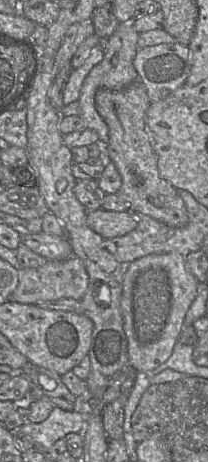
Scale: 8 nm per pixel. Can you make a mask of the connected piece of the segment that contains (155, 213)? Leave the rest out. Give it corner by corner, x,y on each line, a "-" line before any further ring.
140,80
121,90
99,88
96,91
95,107
109,130
108,142
103,144
103,155
115,164
122,178
122,185
116,194
128,204
129,211
141,212
171,227
183,227
188,222
184,201
178,190
159,175
157,155
146,128
149,106
146,88

